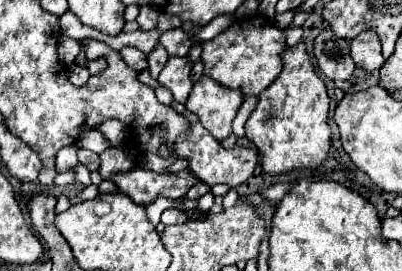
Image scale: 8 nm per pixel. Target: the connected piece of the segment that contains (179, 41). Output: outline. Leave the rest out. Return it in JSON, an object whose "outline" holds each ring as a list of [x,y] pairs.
{"outline":[[[175,28],[175,30],[169,30],[161,36],[159,44],[173,56],[187,56],[189,54],[189,48],[191,48],[191,36],[185,34],[181,28]]]}

